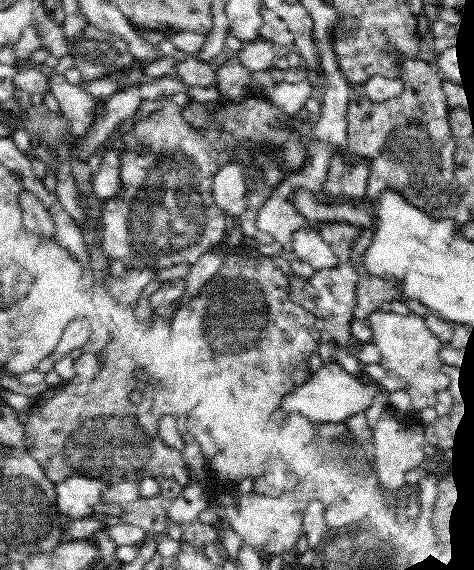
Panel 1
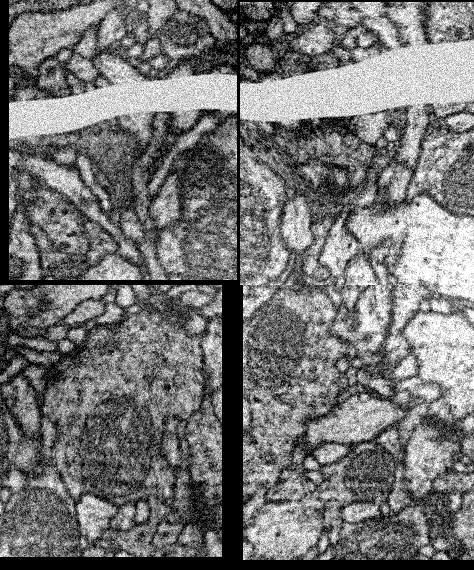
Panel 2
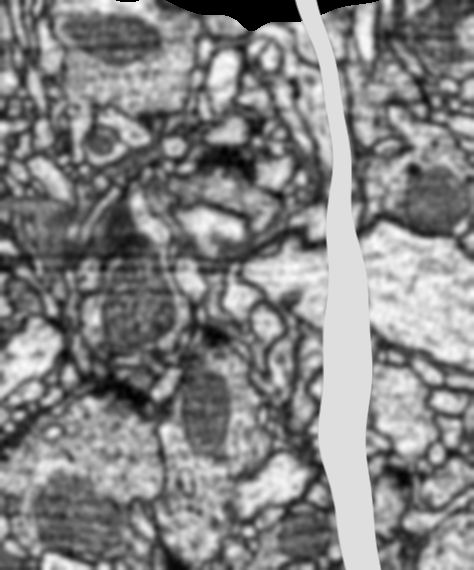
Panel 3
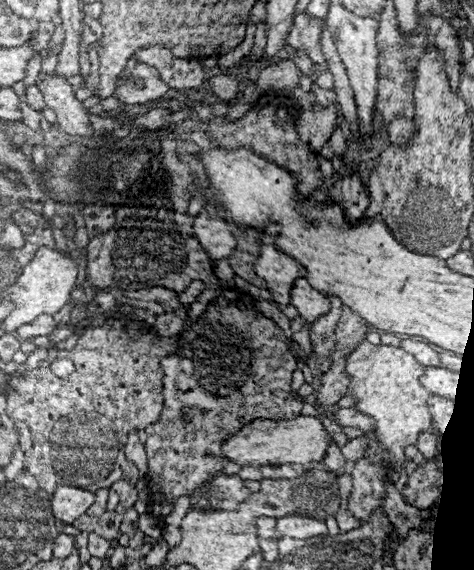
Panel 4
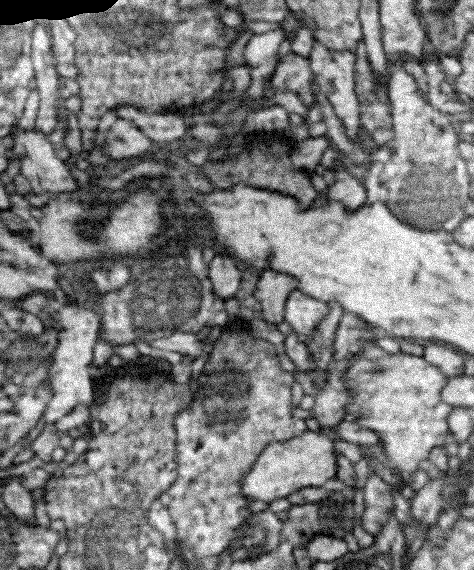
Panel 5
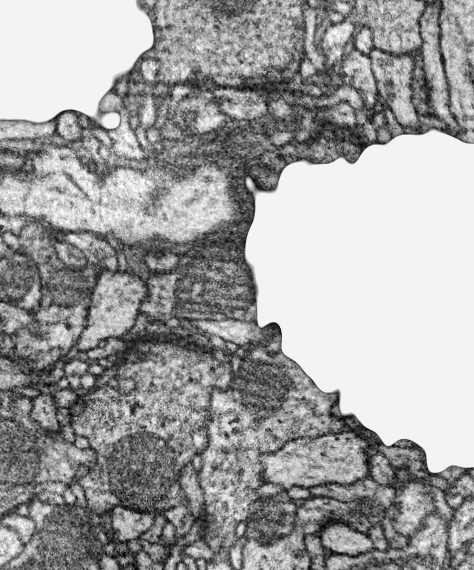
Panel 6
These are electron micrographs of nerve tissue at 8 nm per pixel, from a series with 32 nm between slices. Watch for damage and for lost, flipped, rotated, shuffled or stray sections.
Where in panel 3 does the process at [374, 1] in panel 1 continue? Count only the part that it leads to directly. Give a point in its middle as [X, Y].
[368, 95]

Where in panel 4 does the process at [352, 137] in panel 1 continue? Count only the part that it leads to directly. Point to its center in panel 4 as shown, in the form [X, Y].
[424, 200]

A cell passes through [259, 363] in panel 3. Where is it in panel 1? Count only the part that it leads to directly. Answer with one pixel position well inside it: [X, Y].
[303, 271]

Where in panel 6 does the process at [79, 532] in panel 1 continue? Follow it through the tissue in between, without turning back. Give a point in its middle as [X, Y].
[109, 568]

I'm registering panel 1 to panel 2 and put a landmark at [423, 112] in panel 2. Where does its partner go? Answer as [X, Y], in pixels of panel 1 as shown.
[340, 79]

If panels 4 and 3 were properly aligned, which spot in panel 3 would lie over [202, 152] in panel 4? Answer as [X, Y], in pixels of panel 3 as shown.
[165, 205]

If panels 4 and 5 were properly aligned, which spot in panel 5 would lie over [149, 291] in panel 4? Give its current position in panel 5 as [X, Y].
[169, 339]

